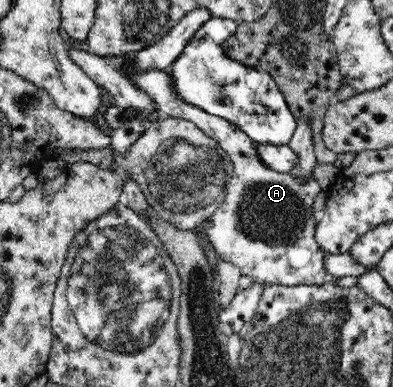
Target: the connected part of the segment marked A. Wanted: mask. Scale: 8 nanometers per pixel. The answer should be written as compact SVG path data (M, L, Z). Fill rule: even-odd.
M169 69L137 72L128 79L148 94L163 118L183 118L193 122L219 143L233 163L233 176L227 183L225 198L201 229L213 245L213 259L237 265L243 275L265 285L321 286L339 280L325 270L328 254L315 239L320 216L313 215L313 204L322 188L314 178L309 177L300 183L290 172L282 173L267 167L259 159L257 143L243 130L224 118L183 101L175 91Z

